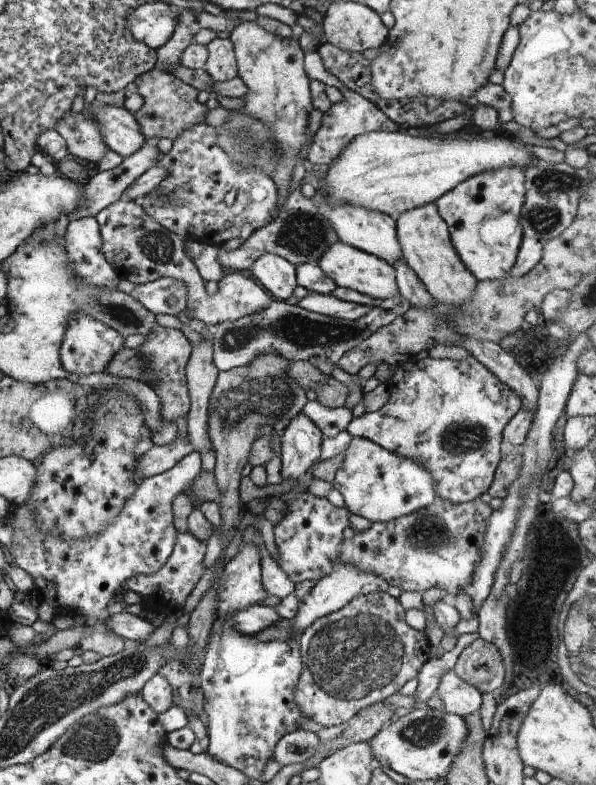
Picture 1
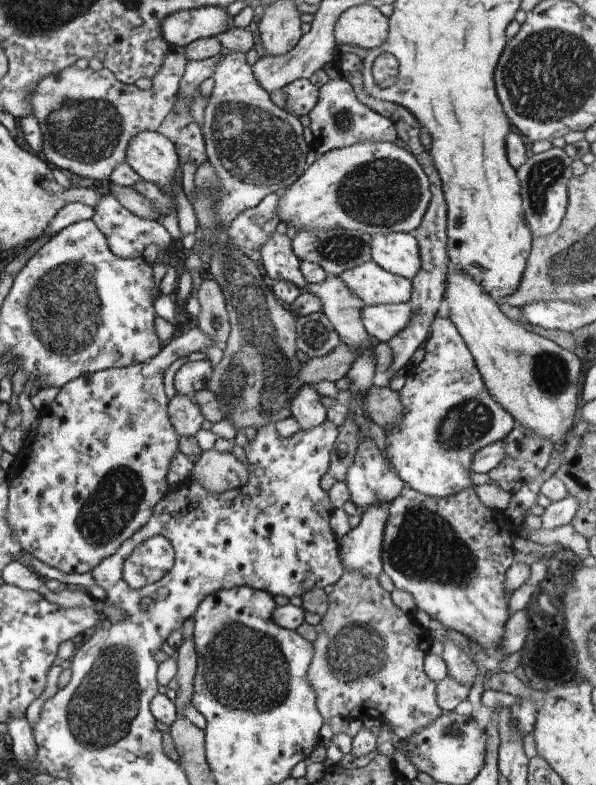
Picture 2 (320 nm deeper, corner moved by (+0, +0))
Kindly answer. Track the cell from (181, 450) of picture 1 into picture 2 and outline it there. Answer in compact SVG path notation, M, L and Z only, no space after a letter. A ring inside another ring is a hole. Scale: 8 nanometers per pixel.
M174 394L169 400L168 416L178 438L192 438L207 426L200 406L192 395Z

